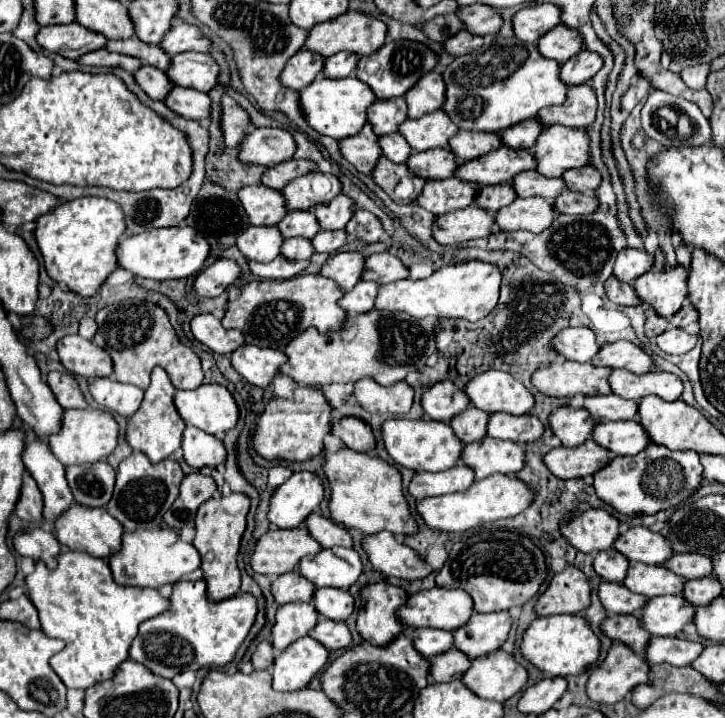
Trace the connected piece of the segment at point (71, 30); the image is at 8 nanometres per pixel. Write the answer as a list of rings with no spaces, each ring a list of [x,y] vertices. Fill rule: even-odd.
[[[80,23],[42,27],[36,39],[46,51],[60,53],[68,59],[80,59],[84,53],[102,49],[108,41],[102,35],[96,35],[96,31],[80,27]]]

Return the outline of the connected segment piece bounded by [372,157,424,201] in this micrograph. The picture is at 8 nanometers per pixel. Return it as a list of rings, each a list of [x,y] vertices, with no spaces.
[[[386,157],[378,159],[378,165],[374,167],[372,177],[374,177],[374,181],[376,181],[394,201],[396,201],[394,189],[396,189],[398,181],[400,181],[402,177],[412,179],[412,183],[414,183],[414,199],[420,195],[420,191],[422,191],[422,187],[424,187],[424,181],[422,181],[418,175],[410,173],[404,163],[392,163],[392,161],[386,159]]]

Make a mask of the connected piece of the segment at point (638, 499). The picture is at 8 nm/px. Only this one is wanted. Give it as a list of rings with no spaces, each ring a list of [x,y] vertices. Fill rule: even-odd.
[[[650,443],[634,457],[612,457],[606,467],[594,473],[594,489],[606,505],[622,515],[656,515],[684,505],[700,487],[702,471],[696,451],[670,451],[664,445]]]

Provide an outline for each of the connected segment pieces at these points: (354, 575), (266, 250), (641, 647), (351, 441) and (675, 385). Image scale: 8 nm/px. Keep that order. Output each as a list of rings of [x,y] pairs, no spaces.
[[[332,547],[322,549],[314,557],[304,557],[298,573],[302,573],[316,587],[348,589],[362,575],[362,561],[354,549]]]
[[[248,227],[238,237],[238,249],[250,261],[262,261],[262,263],[276,259],[280,255],[282,243],[284,237],[280,237],[280,231],[276,227]]]
[[[608,615],[602,621],[602,631],[612,639],[628,645],[632,651],[644,655],[652,635],[644,631],[644,625],[636,615]]]
[[[344,417],[340,421],[334,421],[332,433],[338,435],[348,449],[354,449],[358,453],[370,453],[376,449],[376,439],[372,433],[372,427],[356,417]]]
[[[614,369],[608,383],[612,387],[612,393],[632,401],[640,401],[646,395],[658,395],[666,401],[676,401],[680,399],[684,389],[680,377],[664,371],[650,371],[644,375],[636,375],[630,371]]]

